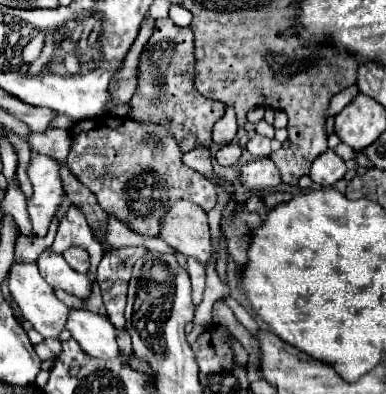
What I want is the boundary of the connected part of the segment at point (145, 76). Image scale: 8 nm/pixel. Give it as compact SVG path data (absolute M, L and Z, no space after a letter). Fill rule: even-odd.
M157 20L157 28L141 54L139 66L139 86L131 98L131 116L141 122L165 124L179 142L183 152L195 146L209 146L213 124L223 116L225 104L209 100L195 90L195 52L193 52L193 32L189 28L179 28L173 20Z

